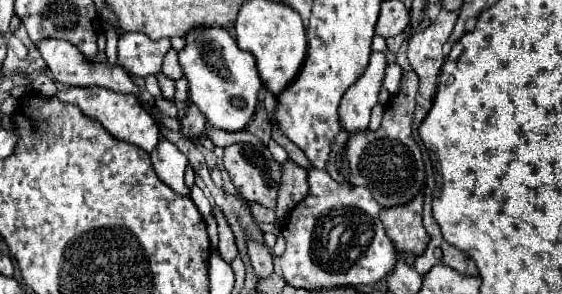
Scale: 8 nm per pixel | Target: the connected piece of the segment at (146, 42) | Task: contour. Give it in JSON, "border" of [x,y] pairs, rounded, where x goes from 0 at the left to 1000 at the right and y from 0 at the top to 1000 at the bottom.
{"border":[[[219,112],[212,126],[212,228],[219,228],[230,255],[247,255],[247,262],[262,262],[269,248],[283,248],[286,241],[286,214],[290,194],[297,187],[297,173],[304,167],[304,139],[301,126],[290,133],[265,133],[258,112]]]}

